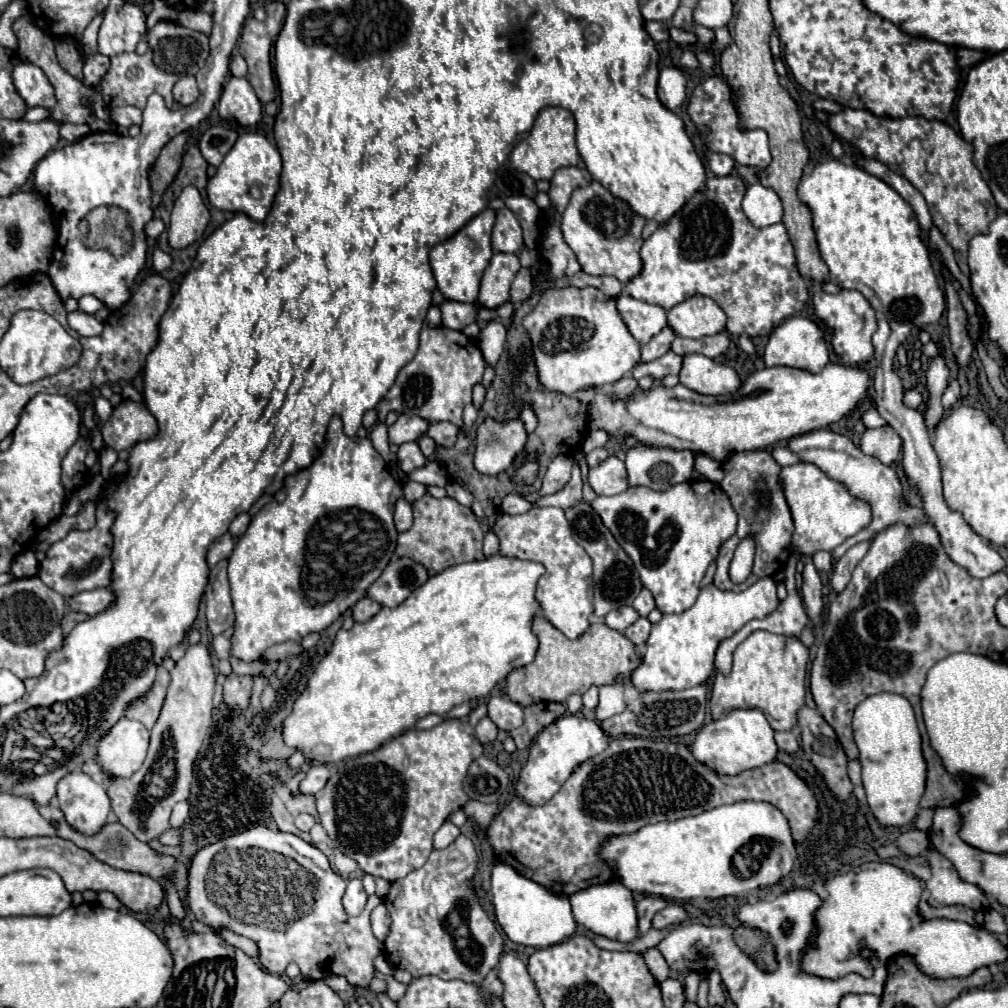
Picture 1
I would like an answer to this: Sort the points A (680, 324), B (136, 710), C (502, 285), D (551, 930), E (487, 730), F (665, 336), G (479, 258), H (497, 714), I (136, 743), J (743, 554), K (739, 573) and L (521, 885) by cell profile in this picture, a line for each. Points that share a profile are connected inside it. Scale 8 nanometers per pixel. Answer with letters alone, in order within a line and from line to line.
A
B
C
D L
E
F
G
H
I
J K

